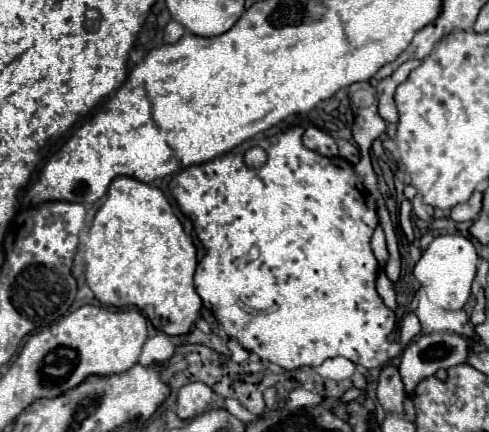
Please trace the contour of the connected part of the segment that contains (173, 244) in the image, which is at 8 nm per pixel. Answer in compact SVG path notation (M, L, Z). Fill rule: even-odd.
M115 177L109 185L105 203L95 213L89 227L85 245L85 281L103 305L137 307L157 329L167 335L183 335L191 331L201 309L201 299L193 287L193 273L197 267L195 253L191 237L183 231L161 189L133 177Z

